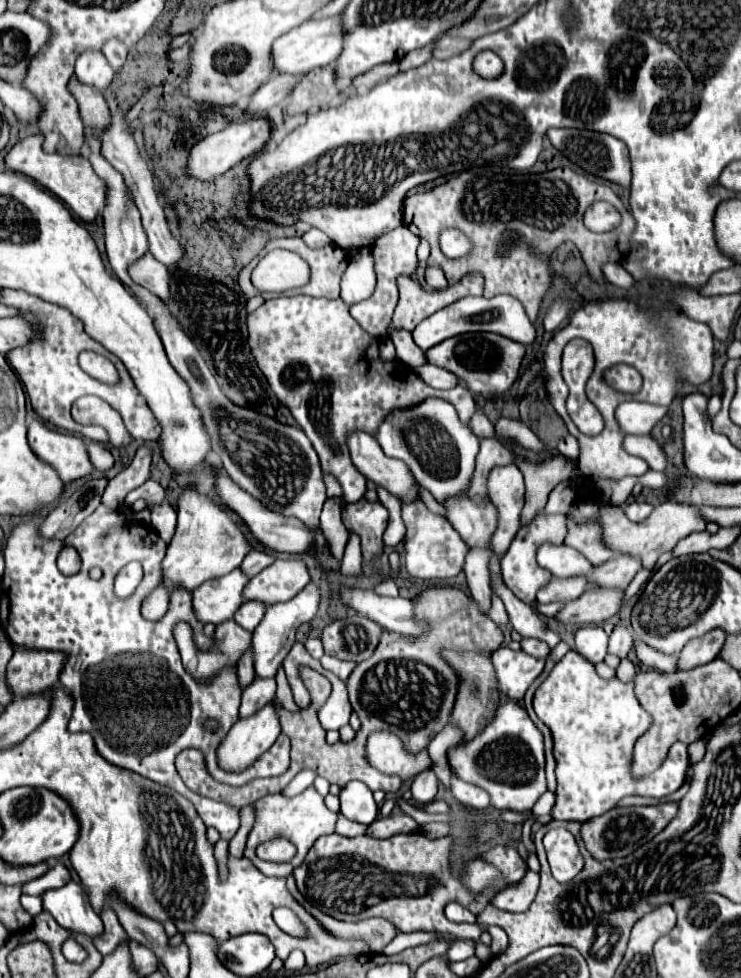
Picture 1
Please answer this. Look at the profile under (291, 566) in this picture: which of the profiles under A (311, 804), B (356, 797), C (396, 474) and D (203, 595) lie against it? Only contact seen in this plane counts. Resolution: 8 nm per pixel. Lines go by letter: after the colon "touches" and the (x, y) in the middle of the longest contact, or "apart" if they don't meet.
A: apart
B: apart
C: apart
D: touches (243, 590)

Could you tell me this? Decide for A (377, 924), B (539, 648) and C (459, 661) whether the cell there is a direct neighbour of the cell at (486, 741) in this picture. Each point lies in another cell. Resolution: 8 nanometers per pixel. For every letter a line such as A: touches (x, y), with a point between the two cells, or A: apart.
A: apart
B: apart
C: touches (485, 725)

